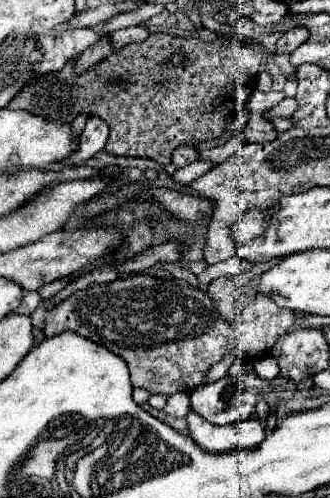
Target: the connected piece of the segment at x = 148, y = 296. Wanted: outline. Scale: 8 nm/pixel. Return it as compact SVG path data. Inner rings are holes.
M132 275L126 279L116 279L108 285L94 285L84 291L72 293L68 299L64 299L60 305L50 309L46 313L46 337L54 337L62 331L74 331L110 351L120 355L132 375L132 385L142 387L150 391L152 395L174 395L180 393L182 389L192 391L196 385L200 385L206 369L210 369L214 363L222 361L228 351L234 355L242 355L246 363L256 363L262 357L266 357L268 351L272 351L274 343L296 329L296 313L284 307L278 307L272 297L268 295L254 295L246 297L238 303L240 311L236 321L230 325L226 323L220 313L214 307L212 297L198 289L192 287L184 281L160 281L150 275Z

